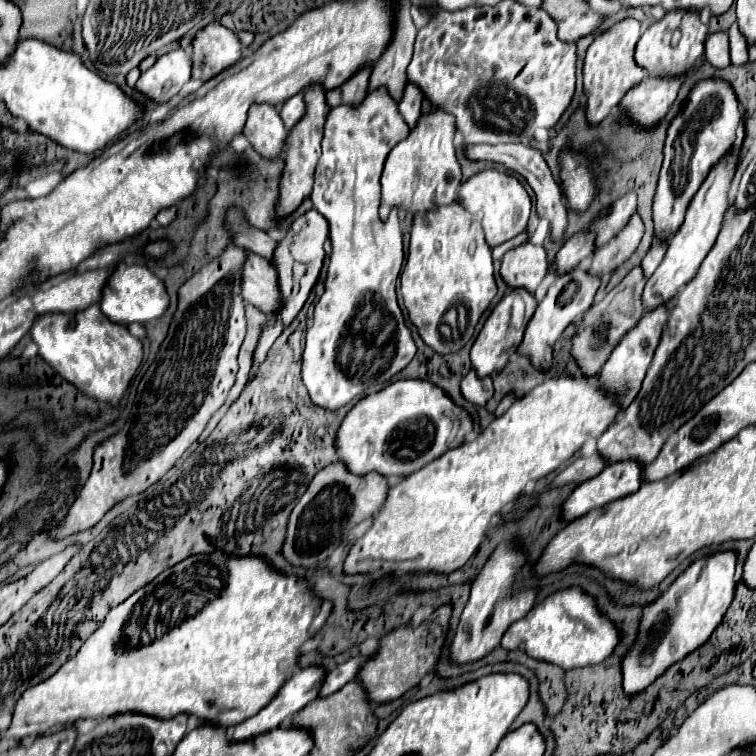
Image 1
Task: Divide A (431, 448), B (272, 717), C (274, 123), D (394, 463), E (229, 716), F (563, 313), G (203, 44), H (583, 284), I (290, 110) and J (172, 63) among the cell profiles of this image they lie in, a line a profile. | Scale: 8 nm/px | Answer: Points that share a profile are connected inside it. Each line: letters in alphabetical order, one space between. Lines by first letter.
A D
B
C
E
F H
G
I
J

